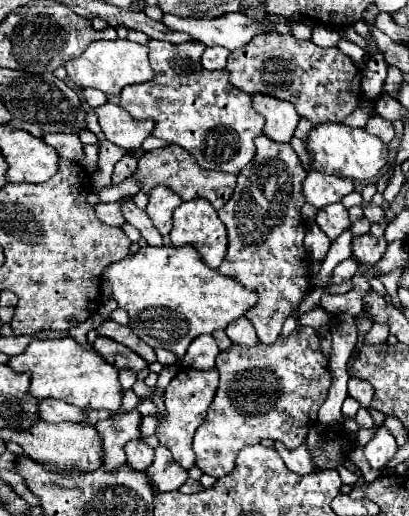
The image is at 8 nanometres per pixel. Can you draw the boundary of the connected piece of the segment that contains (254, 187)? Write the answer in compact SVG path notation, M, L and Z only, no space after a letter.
M259 135L255 147L255 161L239 173L231 199L219 211L229 233L227 257L219 271L227 277L237 277L237 281L259 293L259 303L255 309L249 309L245 317L253 323L259 341L269 345L279 337L285 319L295 313L313 289L309 279L311 265L303 247L305 219L301 217L301 207L305 203L301 181L307 177L307 171L289 143L279 145Z

